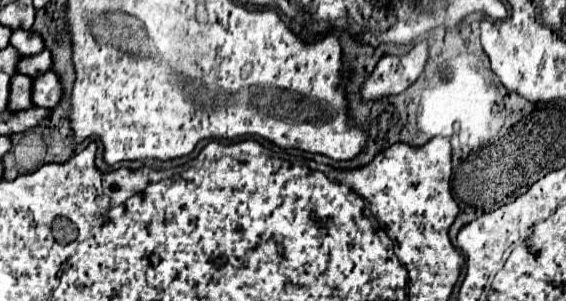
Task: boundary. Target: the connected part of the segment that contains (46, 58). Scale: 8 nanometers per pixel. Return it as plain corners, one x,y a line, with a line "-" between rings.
46,49
46,51
38,53
38,55
22,57
22,59
20,59
20,69
18,69
18,73
30,75
30,77
40,77
40,75
44,75
46,71
50,71
52,65
54,65
52,53

